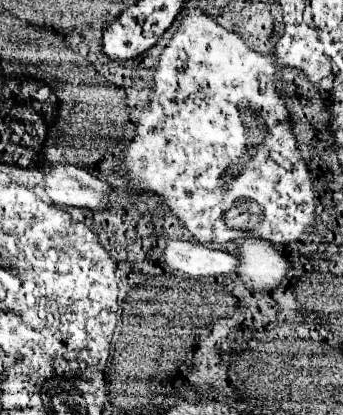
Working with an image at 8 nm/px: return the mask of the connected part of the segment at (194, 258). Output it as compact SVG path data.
M170 240L164 250L164 262L172 270L184 272L190 278L208 278L234 272L240 258L234 254L230 258L230 252L214 250L200 242Z

